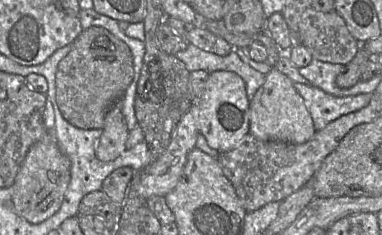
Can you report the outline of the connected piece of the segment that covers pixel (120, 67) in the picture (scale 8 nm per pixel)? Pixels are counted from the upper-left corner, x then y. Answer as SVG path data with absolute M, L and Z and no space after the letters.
M89 27L81 31L71 44L70 52L59 62L55 76L54 99L48 98L52 103L55 115L54 129L57 126L72 124L73 120L68 118L79 117L91 122L90 125L81 127L102 127L108 109L118 101L122 100L126 89L130 85L134 75L133 56L129 47L108 30L102 27Z

